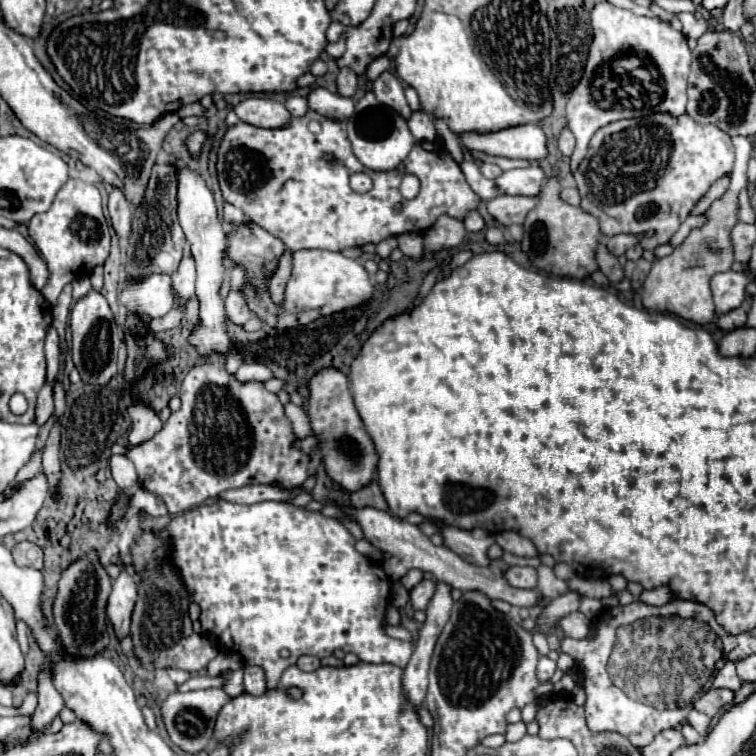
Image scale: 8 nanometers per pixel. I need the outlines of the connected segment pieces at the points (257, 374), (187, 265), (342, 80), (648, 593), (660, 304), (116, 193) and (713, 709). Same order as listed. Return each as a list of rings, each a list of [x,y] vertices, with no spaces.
[[[248,364],[240,366],[234,378],[240,382],[266,382],[268,378],[272,378],[272,372],[262,364]]]
[[[186,254],[178,266],[178,270],[172,274],[172,284],[174,284],[174,296],[178,296],[176,308],[186,308],[188,300],[194,296],[194,286],[196,286],[196,266],[194,258]]]
[[[342,68],[340,74],[338,74],[338,78],[336,78],[336,90],[338,90],[338,94],[350,98],[350,96],[354,96],[356,86],[358,86],[356,74],[350,72],[350,68]]]
[[[658,586],[654,590],[644,590],[640,600],[650,604],[650,606],[662,606],[662,604],[668,604],[668,602],[676,600],[676,594],[666,586]]]
[[[732,136],[736,148],[736,164],[730,176],[730,190],[716,200],[706,212],[708,224],[690,232],[690,236],[680,244],[670,256],[654,262],[650,274],[644,280],[640,298],[646,310],[672,312],[684,320],[696,324],[708,324],[714,320],[714,302],[710,294],[710,278],[718,270],[728,270],[734,262],[730,246],[730,230],[738,220],[738,192],[746,188],[746,166],[752,154],[752,144],[746,136]]]
[[[112,188],[110,198],[108,198],[108,210],[110,210],[110,220],[112,220],[112,228],[120,240],[120,244],[124,246],[126,240],[130,238],[132,232],[132,206],[128,204],[128,200],[124,198],[124,192],[118,188]]]
[[[710,688],[704,696],[700,696],[696,702],[694,702],[694,708],[698,712],[704,712],[708,714],[710,718],[718,714],[718,710],[726,704],[730,704],[734,698],[734,692],[732,690],[726,690],[726,688]]]

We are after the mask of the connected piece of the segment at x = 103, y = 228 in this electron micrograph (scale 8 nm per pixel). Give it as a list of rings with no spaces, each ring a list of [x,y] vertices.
[[[70,178],[56,194],[52,208],[34,216],[28,222],[28,234],[40,250],[42,258],[46,260],[46,266],[50,268],[50,280],[46,288],[42,288],[42,296],[52,306],[56,304],[58,294],[70,280],[90,274],[94,266],[104,264],[110,252],[110,228],[102,214],[100,192],[96,186],[80,178]]]

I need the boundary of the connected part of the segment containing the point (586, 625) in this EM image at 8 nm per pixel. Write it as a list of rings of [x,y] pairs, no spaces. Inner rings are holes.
[[[572,612],[564,616],[562,620],[558,620],[558,626],[566,636],[572,638],[584,638],[590,632],[590,620],[582,612]]]

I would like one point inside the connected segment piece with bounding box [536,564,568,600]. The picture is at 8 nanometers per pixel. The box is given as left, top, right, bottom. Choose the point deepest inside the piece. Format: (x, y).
(549, 584)

